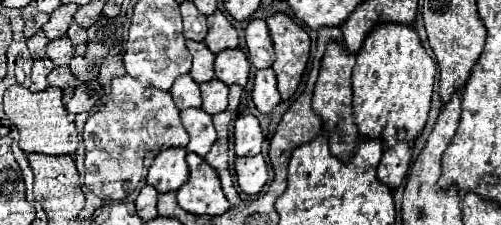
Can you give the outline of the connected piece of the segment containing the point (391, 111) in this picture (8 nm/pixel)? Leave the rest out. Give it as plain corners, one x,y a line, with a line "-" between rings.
395,22
377,24
367,34
361,50
357,52
357,64
353,68
353,118
359,128
359,134
365,138
383,138
387,146
393,146
397,140
413,142
427,122
435,72
437,66
433,58
427,54
413,26

